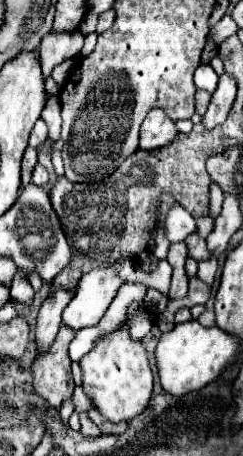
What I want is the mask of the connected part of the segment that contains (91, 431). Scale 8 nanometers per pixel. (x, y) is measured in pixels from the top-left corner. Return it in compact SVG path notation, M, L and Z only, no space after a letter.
M87 412L81 413L79 415L79 419L80 419L80 425L81 425L81 428L80 428L81 434L83 434L86 437L92 437L92 438L96 438L101 435L100 430L88 417Z

